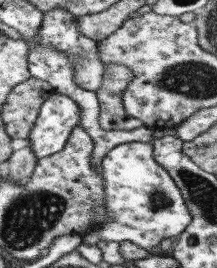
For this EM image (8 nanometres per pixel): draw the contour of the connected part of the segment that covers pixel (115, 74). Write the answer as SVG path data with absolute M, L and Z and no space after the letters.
M102 64L102 78L95 96L98 102L98 125L101 130L111 133L129 132L142 127L139 121L125 114L121 95L132 73L124 65Z

